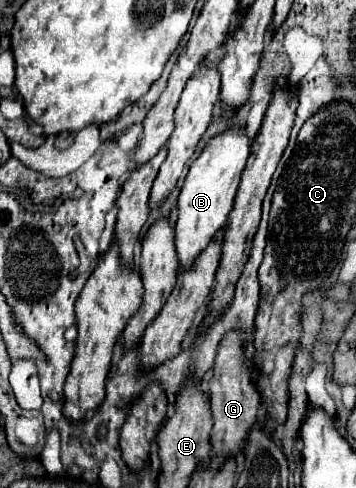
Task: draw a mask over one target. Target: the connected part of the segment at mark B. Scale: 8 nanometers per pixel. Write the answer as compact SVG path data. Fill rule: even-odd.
M245 129L227 131L209 141L197 161L193 161L185 183L179 193L177 225L175 225L175 249L179 259L179 271L191 269L195 259L207 249L215 235L225 227L233 209L233 199L241 181L243 167L251 153L251 141Z

